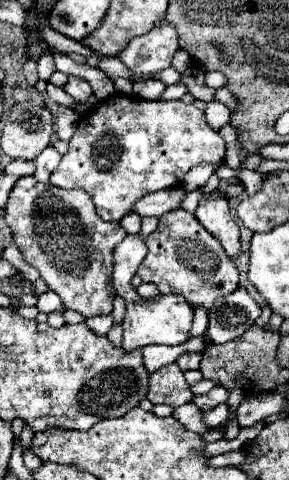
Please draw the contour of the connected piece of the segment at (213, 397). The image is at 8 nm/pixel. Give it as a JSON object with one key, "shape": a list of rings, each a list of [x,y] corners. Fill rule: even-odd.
{"shape":[[[216,386],[208,394],[204,394],[204,396],[194,396],[192,402],[196,402],[204,412],[208,412],[208,410],[216,408],[218,404],[228,402],[228,390],[224,390],[222,386]]]}

